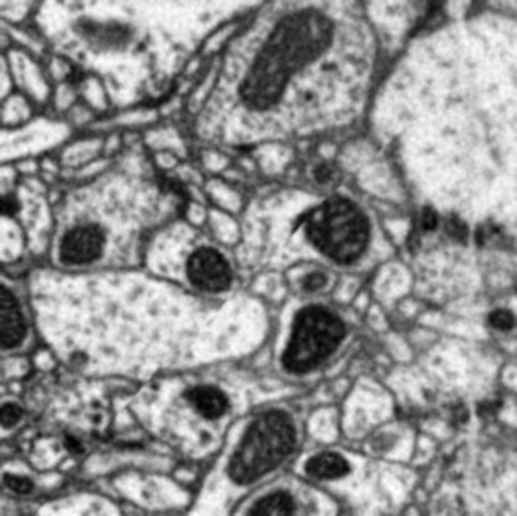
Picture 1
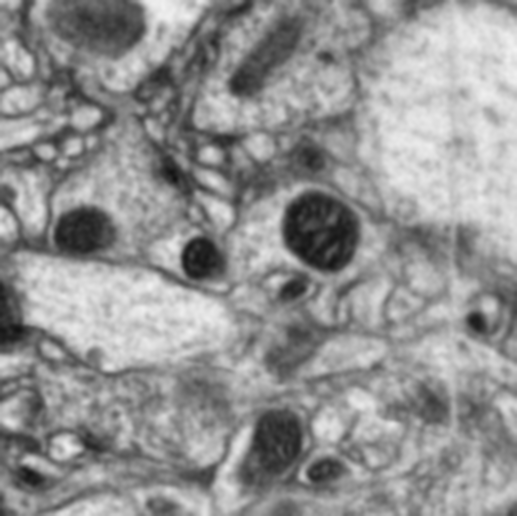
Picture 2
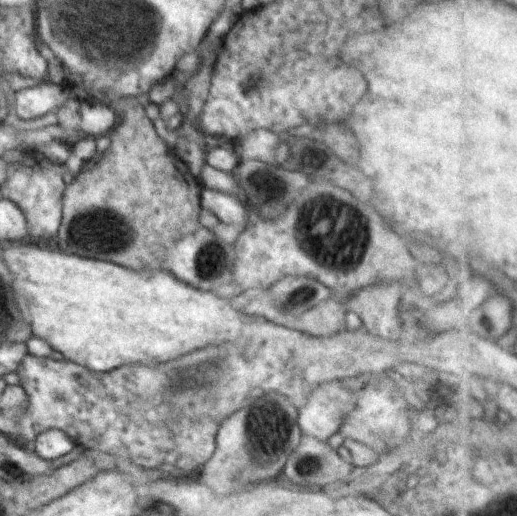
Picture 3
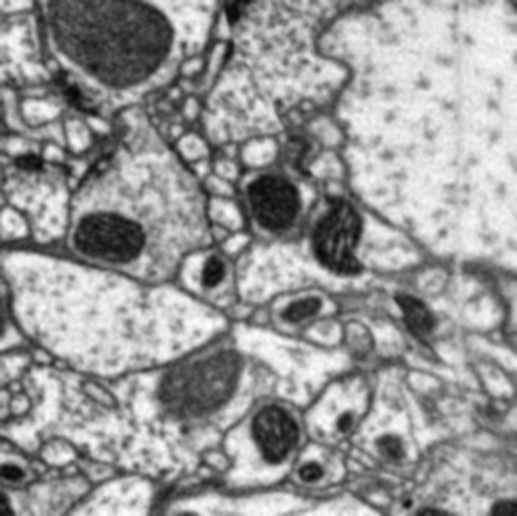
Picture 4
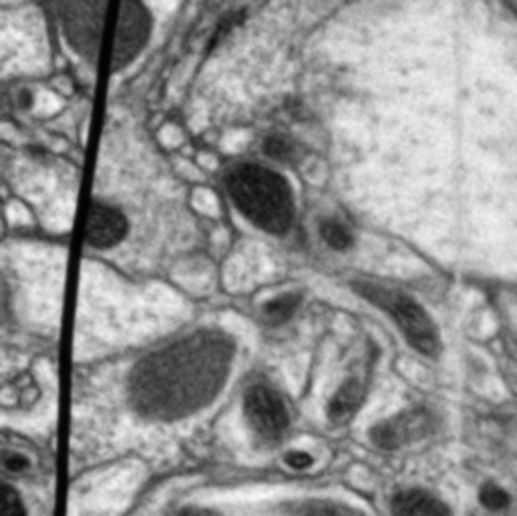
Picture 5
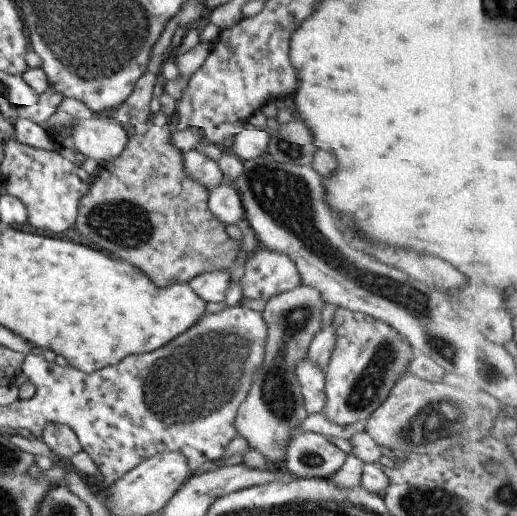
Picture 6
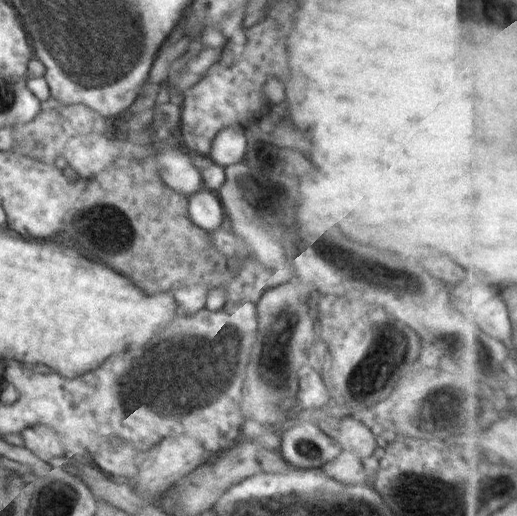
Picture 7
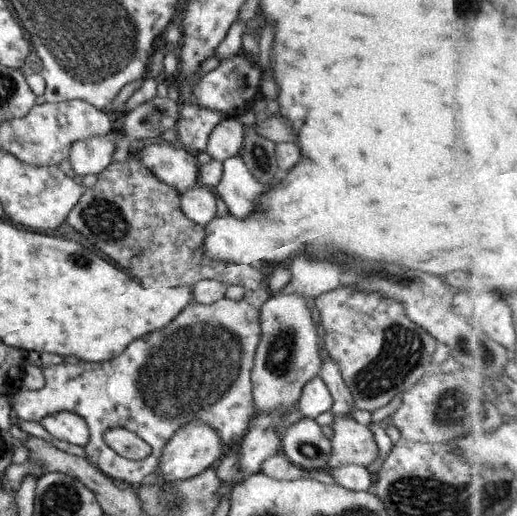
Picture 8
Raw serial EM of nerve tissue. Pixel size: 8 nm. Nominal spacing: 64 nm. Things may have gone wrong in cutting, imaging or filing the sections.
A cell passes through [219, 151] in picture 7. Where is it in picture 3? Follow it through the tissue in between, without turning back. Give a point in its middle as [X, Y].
[259, 145]

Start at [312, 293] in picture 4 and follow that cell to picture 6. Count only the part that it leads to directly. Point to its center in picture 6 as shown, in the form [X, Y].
[274, 405]

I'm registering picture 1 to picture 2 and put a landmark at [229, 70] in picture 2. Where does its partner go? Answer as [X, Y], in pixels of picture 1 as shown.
[233, 80]

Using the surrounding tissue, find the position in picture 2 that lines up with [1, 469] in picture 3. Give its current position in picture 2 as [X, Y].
[12, 472]

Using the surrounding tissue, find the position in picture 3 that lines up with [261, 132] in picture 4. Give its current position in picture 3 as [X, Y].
[255, 123]

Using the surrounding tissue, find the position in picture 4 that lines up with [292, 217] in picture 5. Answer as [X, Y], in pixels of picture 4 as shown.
[307, 227]

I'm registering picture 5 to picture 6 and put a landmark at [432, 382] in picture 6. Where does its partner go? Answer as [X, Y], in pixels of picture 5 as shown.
[416, 380]

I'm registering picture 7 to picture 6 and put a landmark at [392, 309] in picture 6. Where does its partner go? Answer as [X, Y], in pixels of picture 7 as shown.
[389, 300]

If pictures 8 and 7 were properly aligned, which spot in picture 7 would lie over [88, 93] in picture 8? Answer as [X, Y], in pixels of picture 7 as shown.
[91, 98]

